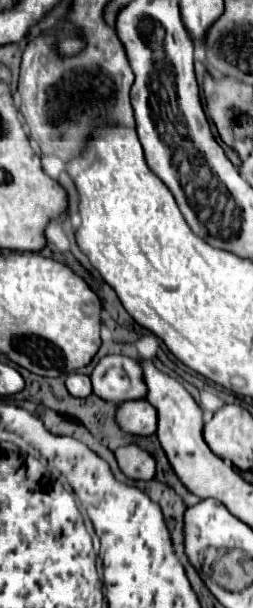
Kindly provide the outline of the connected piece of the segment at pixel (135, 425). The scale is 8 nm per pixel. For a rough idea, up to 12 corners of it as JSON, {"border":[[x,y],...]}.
{"border":[[148,400],[120,404],[122,430],[138,436],[156,432],[156,408]]}

